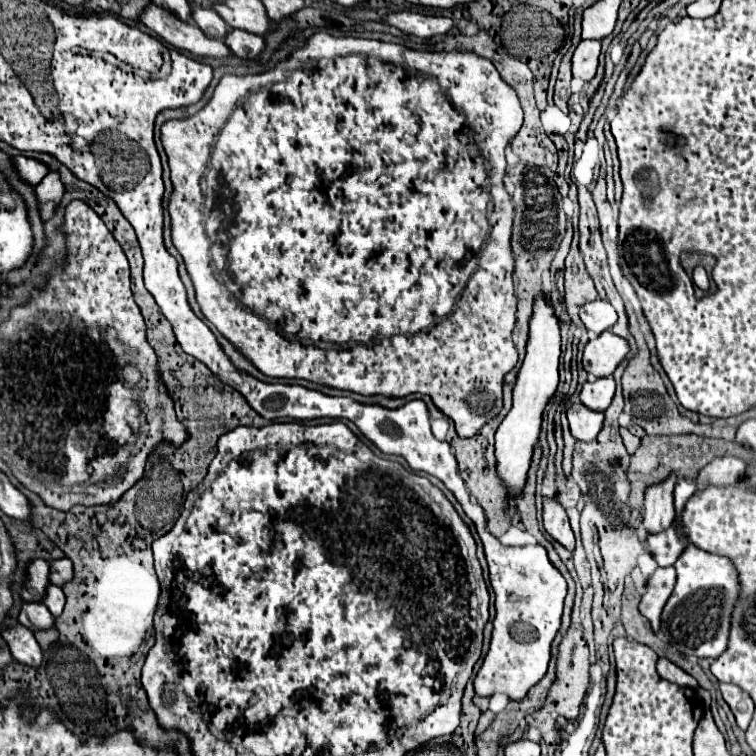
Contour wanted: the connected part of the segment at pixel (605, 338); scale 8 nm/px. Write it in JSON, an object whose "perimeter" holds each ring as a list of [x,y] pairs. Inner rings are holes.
{"perimeter":[[[608,331],[588,341],[582,365],[594,377],[610,377],[616,371],[616,367],[628,357],[628,351],[628,341]]]}

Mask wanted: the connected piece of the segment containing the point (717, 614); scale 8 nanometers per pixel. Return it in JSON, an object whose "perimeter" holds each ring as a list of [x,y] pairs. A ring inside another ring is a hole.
{"perimeter":[[[688,543],[674,563],[674,569],[678,573],[678,581],[662,611],[664,641],[684,655],[720,657],[728,647],[732,611],[740,599],[742,585],[736,567],[728,557],[702,551]]]}

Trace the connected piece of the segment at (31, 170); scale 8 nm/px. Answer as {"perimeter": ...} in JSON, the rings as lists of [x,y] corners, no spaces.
{"perimeter":[[[18,155],[14,159],[14,165],[16,165],[20,177],[24,181],[28,181],[30,185],[38,185],[48,173],[48,165],[46,163],[38,161],[38,159],[32,159],[32,157],[24,157],[24,155]]]}

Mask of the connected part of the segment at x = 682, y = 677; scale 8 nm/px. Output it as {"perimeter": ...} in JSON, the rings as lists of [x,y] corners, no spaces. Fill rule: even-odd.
{"perimeter":[[[660,659],[660,661],[658,661],[658,673],[660,673],[666,681],[672,681],[672,683],[676,683],[676,685],[680,685],[680,687],[690,687],[690,689],[696,689],[696,687],[698,687],[698,681],[696,681],[692,675],[688,675],[684,669],[680,669],[678,665],[674,665],[674,663],[668,661],[668,659]]]}

